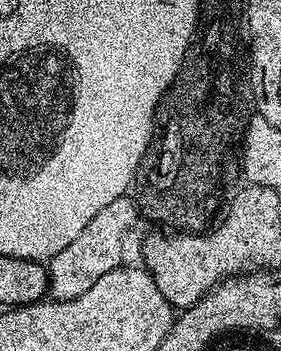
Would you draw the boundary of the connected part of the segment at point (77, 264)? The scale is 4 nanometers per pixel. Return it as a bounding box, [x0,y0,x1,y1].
[46,202,135,301]

